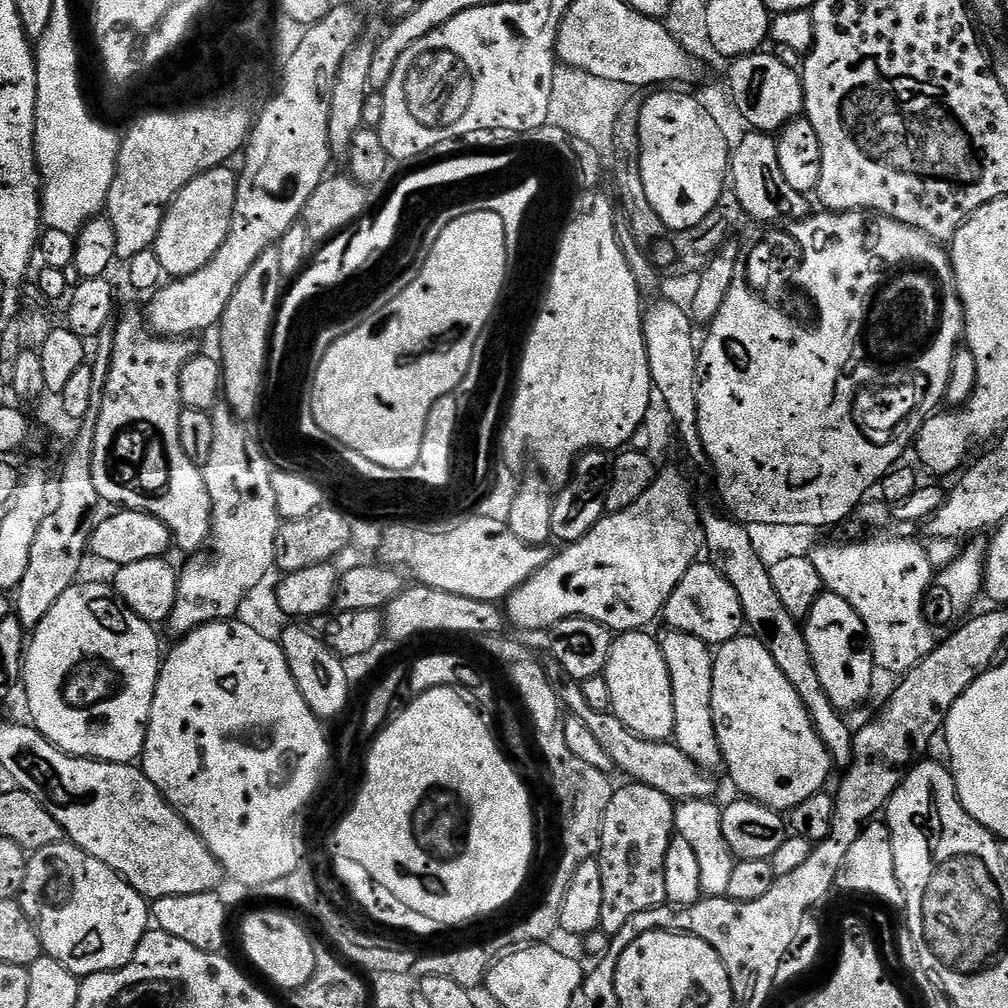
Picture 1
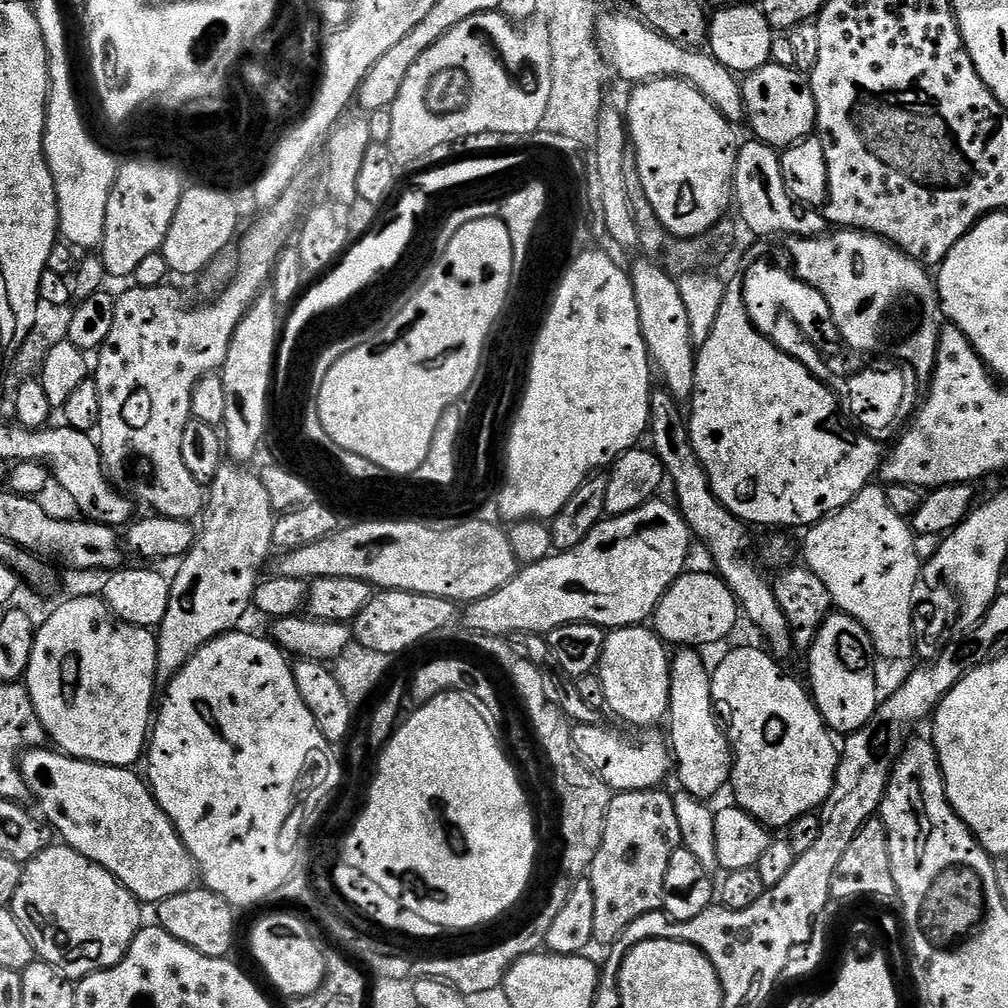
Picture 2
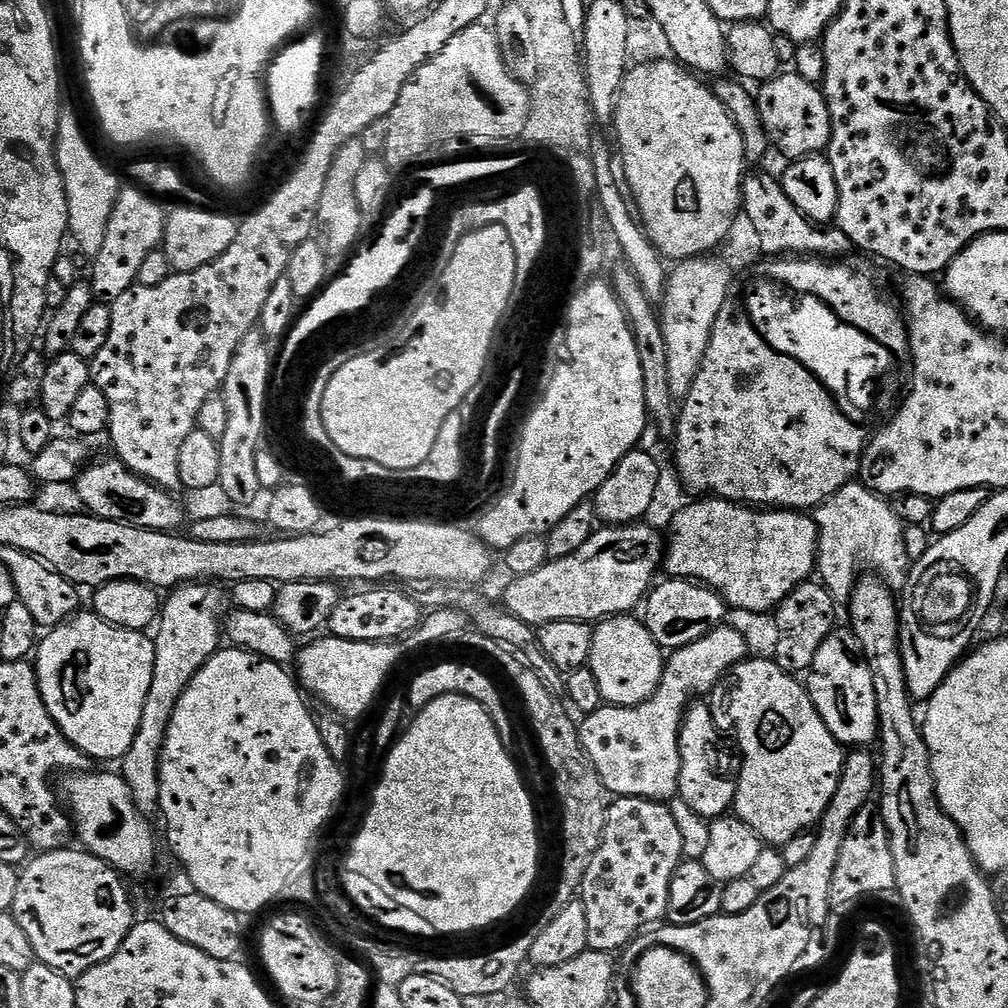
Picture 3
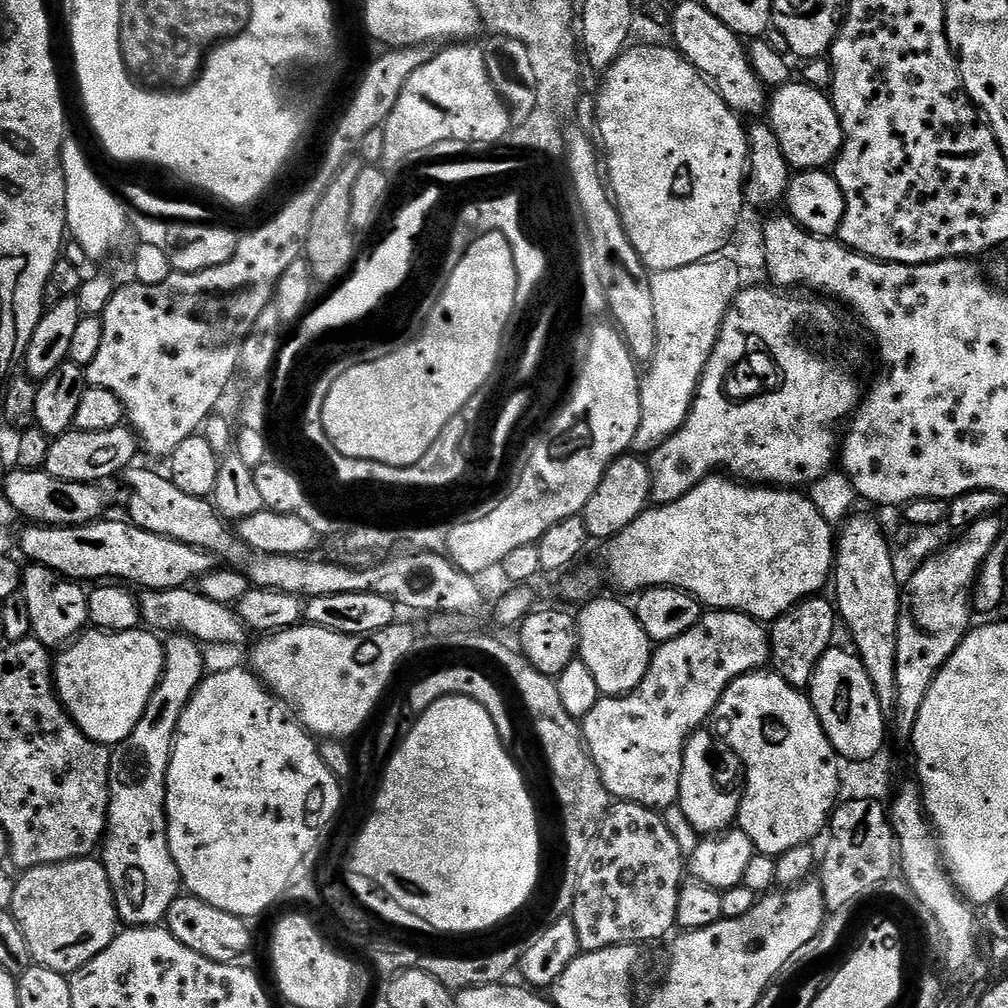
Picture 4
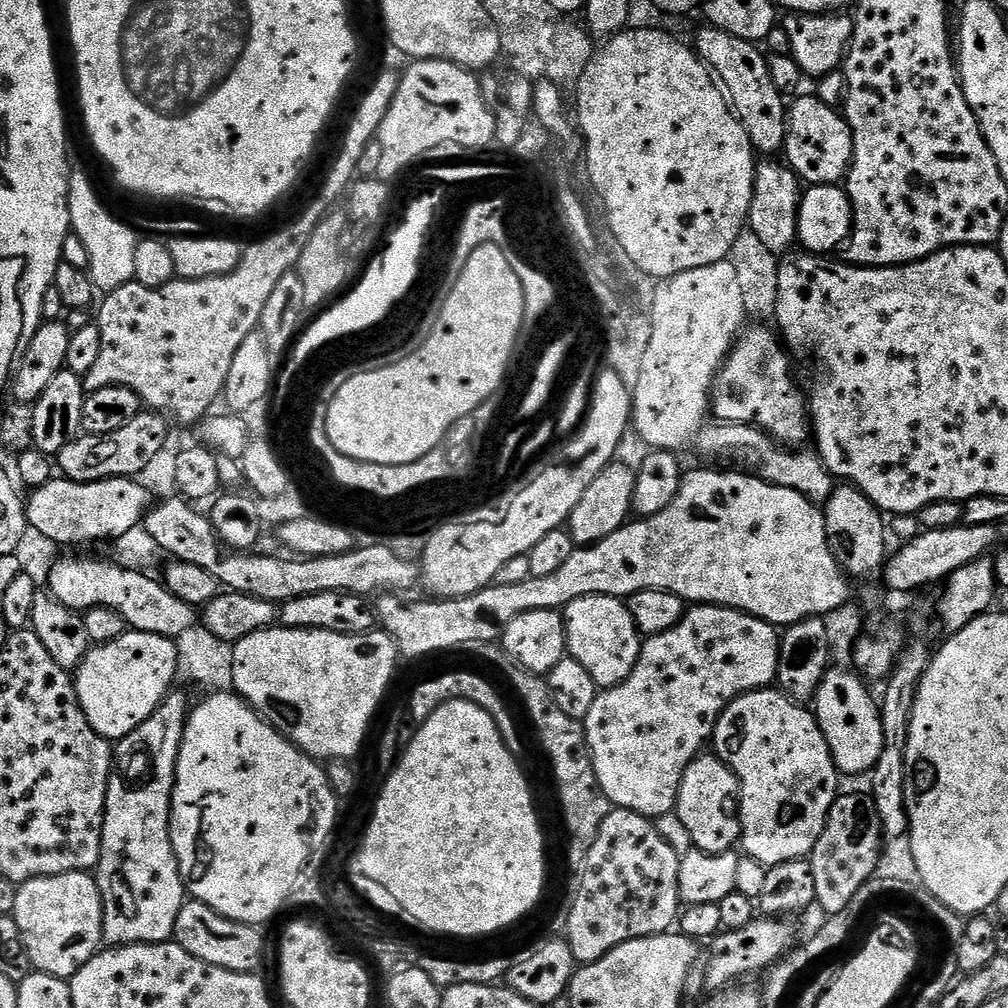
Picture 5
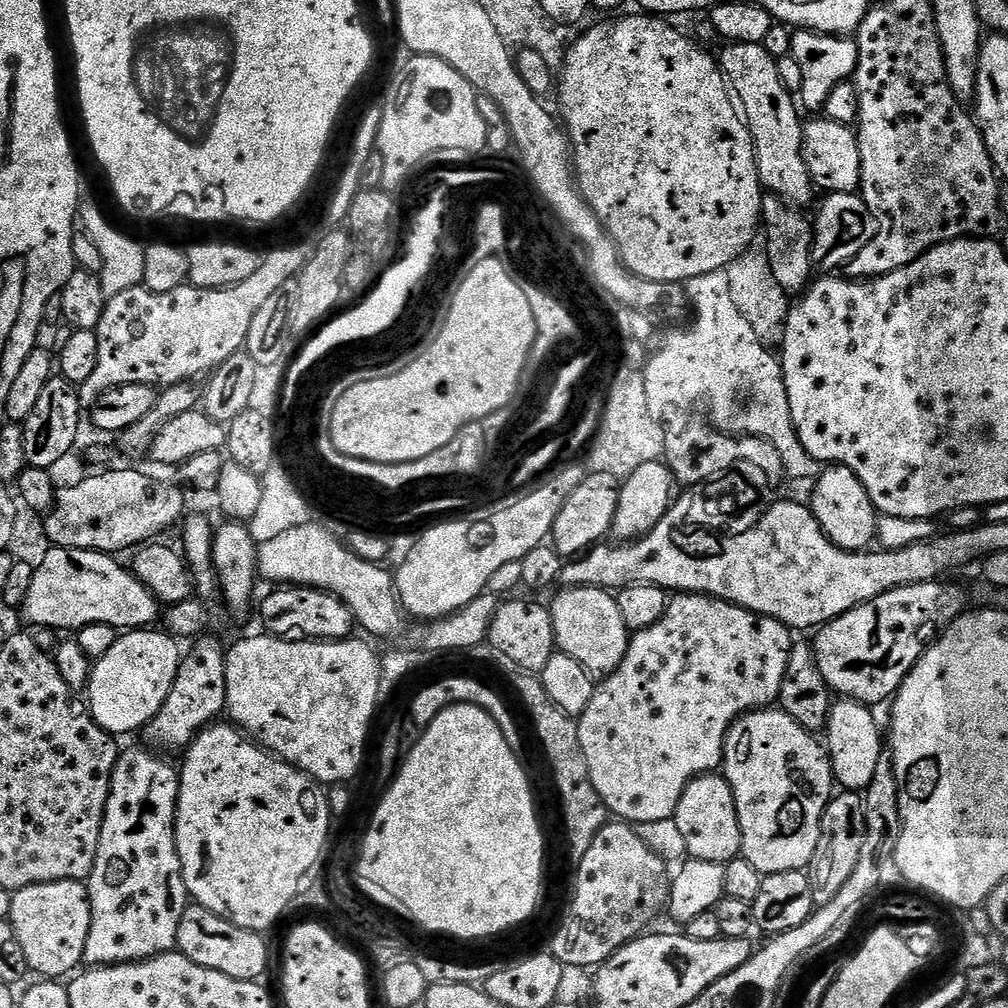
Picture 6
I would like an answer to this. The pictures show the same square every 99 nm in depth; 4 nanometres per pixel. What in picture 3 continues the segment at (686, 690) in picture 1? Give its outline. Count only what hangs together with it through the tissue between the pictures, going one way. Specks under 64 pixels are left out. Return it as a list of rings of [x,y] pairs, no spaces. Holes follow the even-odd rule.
[[[696,702],[684,714],[684,725],[680,728],[680,790],[679,799],[694,810],[694,814],[711,822],[725,815],[736,802],[738,760],[724,745],[720,728],[704,702]]]

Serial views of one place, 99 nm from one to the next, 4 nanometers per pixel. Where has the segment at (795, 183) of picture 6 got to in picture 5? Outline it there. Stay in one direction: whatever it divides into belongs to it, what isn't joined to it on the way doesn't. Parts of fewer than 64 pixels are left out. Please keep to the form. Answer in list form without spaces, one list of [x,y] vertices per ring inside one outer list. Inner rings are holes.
[[[704,26],[704,29],[696,36],[694,51],[709,69],[714,73],[721,89],[726,93],[726,99],[734,109],[739,121],[743,124],[746,134],[752,140],[753,149],[760,154],[776,154],[784,147],[784,133],[788,123],[788,113],[786,111],[785,97],[774,86],[774,78],[770,78],[770,66],[768,65],[768,56],[761,49],[750,43],[749,40],[734,38],[734,34],[726,34],[722,30],[711,26]]]

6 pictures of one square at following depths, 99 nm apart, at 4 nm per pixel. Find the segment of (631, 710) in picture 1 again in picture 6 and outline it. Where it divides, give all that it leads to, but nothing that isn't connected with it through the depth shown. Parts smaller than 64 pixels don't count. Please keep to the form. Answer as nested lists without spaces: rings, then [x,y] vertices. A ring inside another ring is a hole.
[[[561,587],[559,591],[560,593],[553,598],[552,604],[550,603],[557,649],[570,654],[570,658],[575,658],[594,678],[609,676],[614,670],[618,670],[622,658],[626,658],[626,650],[630,639],[626,622],[622,622],[622,613],[618,611],[618,602],[615,595],[602,588]]]

